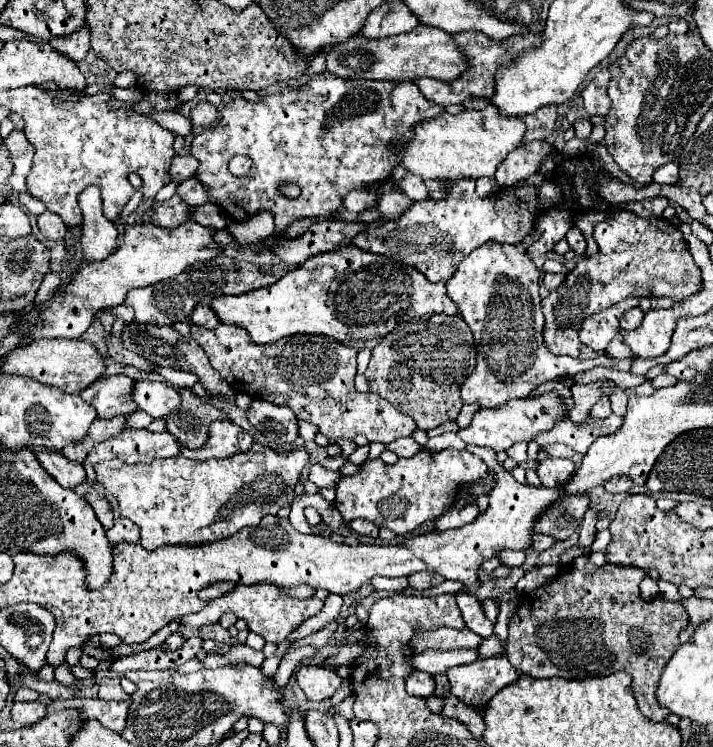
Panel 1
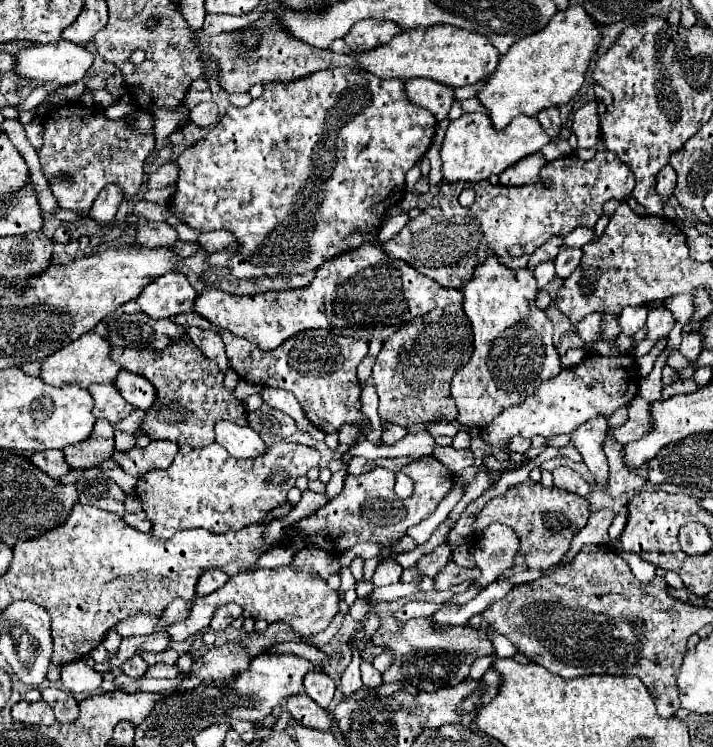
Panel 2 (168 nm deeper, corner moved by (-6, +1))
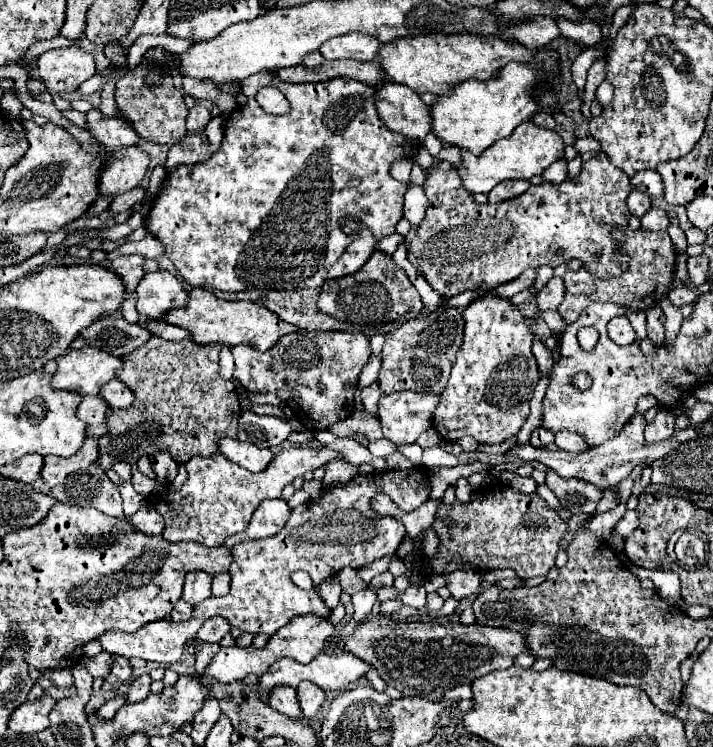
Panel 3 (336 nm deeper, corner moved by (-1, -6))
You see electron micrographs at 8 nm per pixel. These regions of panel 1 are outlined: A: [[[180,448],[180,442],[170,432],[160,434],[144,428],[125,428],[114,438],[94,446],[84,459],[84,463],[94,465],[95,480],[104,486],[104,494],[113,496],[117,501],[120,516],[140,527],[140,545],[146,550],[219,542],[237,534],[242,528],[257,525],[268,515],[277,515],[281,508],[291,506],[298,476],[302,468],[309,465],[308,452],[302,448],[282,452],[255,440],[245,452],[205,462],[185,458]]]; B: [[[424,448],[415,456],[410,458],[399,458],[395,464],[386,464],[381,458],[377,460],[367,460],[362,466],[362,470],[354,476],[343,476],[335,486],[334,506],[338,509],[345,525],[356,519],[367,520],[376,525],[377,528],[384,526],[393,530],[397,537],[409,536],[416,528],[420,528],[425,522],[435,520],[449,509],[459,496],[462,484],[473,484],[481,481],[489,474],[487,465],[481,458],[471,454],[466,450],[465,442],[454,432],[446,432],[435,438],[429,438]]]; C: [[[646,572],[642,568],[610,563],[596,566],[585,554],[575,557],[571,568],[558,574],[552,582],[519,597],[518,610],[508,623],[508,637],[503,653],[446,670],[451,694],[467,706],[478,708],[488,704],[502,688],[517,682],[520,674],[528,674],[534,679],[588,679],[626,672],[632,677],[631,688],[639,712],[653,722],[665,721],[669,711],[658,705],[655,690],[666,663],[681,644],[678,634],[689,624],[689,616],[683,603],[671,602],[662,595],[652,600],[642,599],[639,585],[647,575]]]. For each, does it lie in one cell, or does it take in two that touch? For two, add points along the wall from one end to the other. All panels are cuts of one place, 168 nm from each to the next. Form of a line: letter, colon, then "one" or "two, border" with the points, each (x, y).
A: two, border (180, 454), (136, 463), (128, 463), (119, 458), (112, 458), (98, 461), (94, 465)
B: two, border (464, 449), (444, 449), (425, 450)
C: two, border (504, 652), (511, 665), (519, 674)

